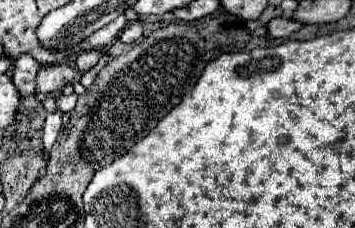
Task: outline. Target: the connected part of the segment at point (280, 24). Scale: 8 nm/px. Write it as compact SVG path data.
M275 18L275 20L271 20L269 24L267 24L267 30L269 30L269 34L273 36L273 38L287 38L287 36L291 36L293 32L297 32L299 28L301 28L303 24L301 22L297 22L297 20L287 20L287 18Z

